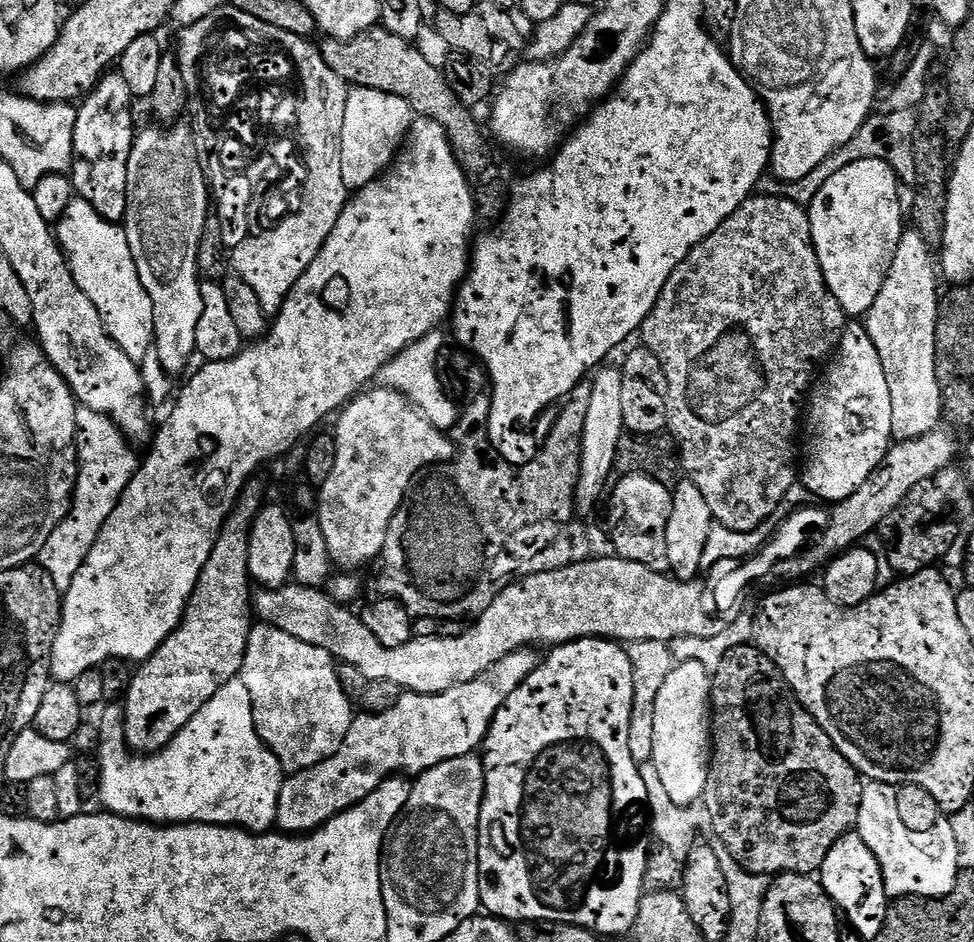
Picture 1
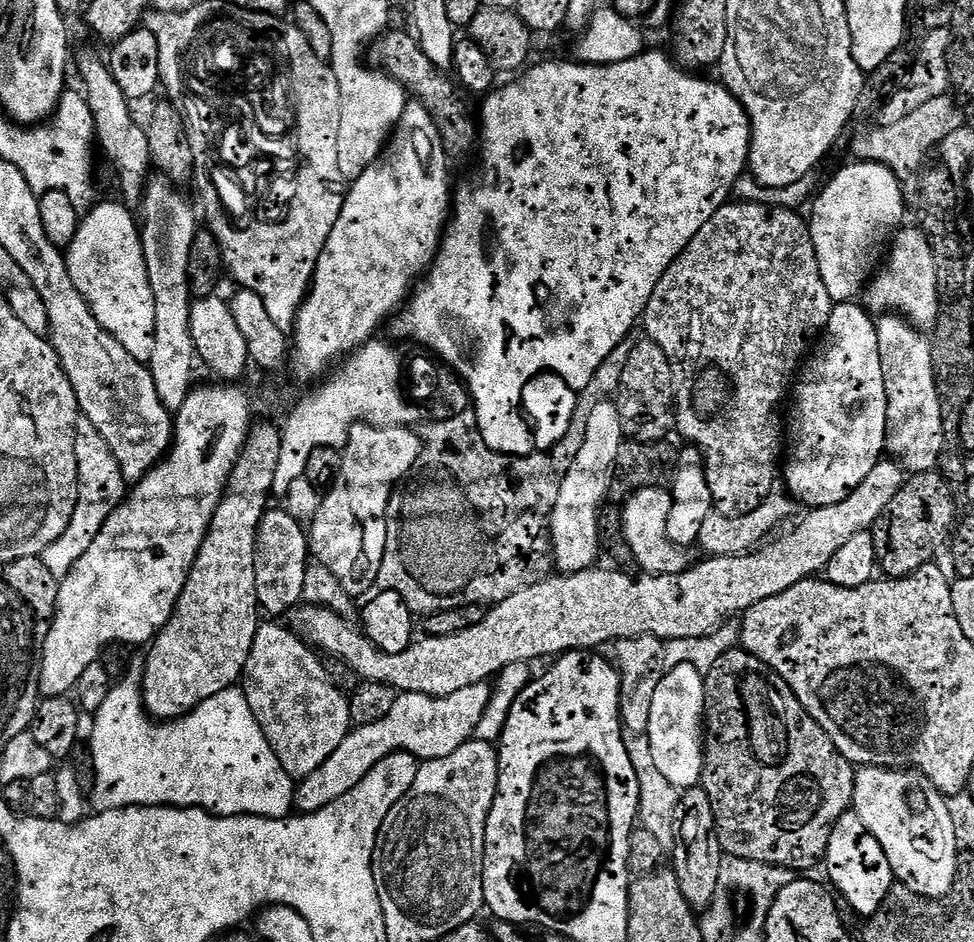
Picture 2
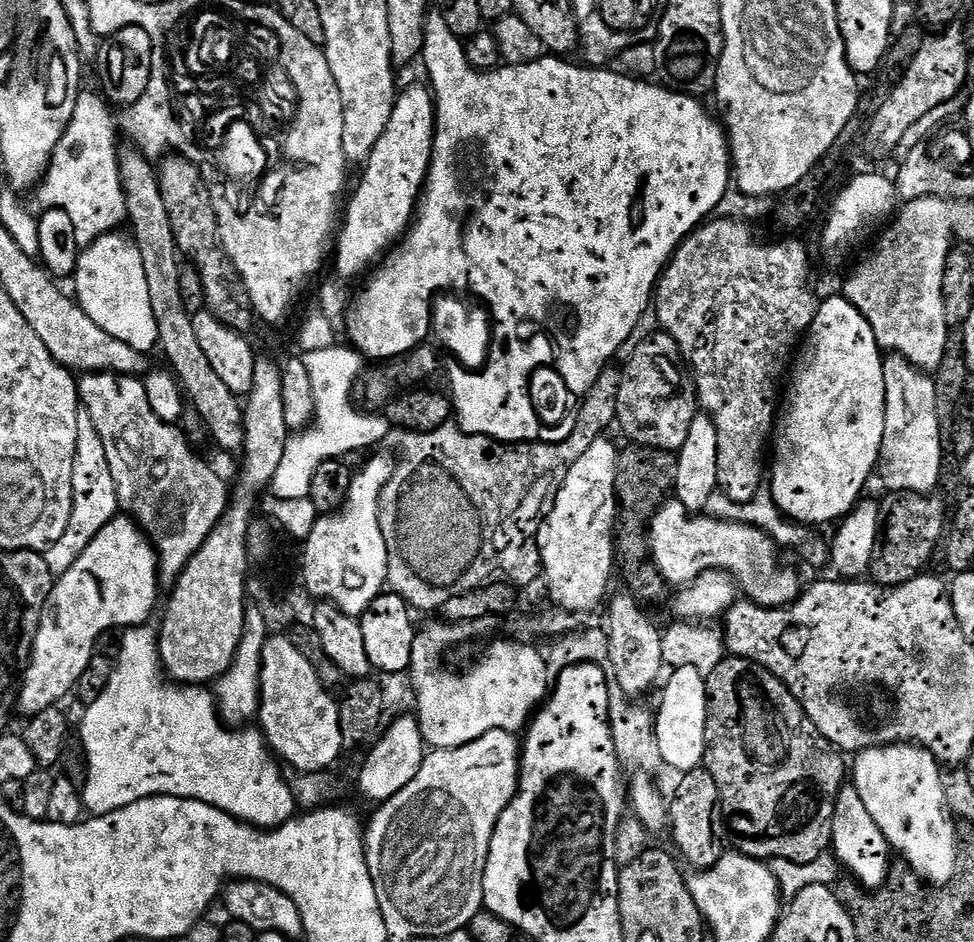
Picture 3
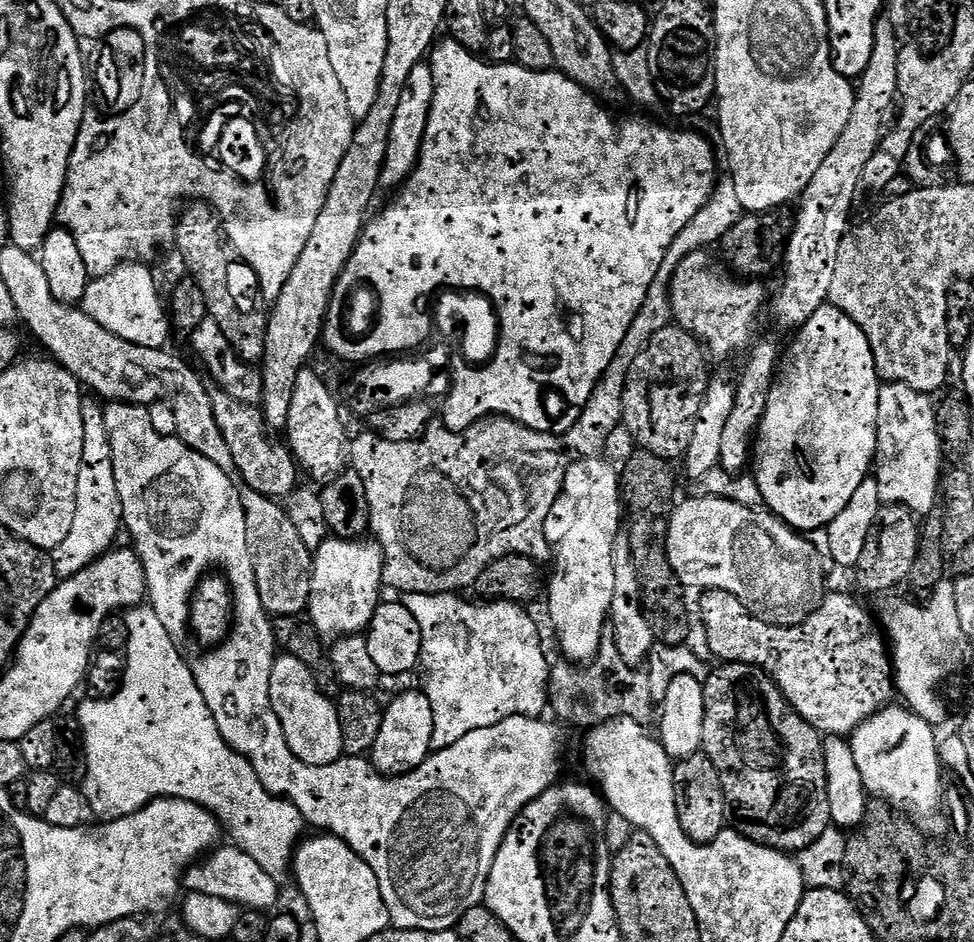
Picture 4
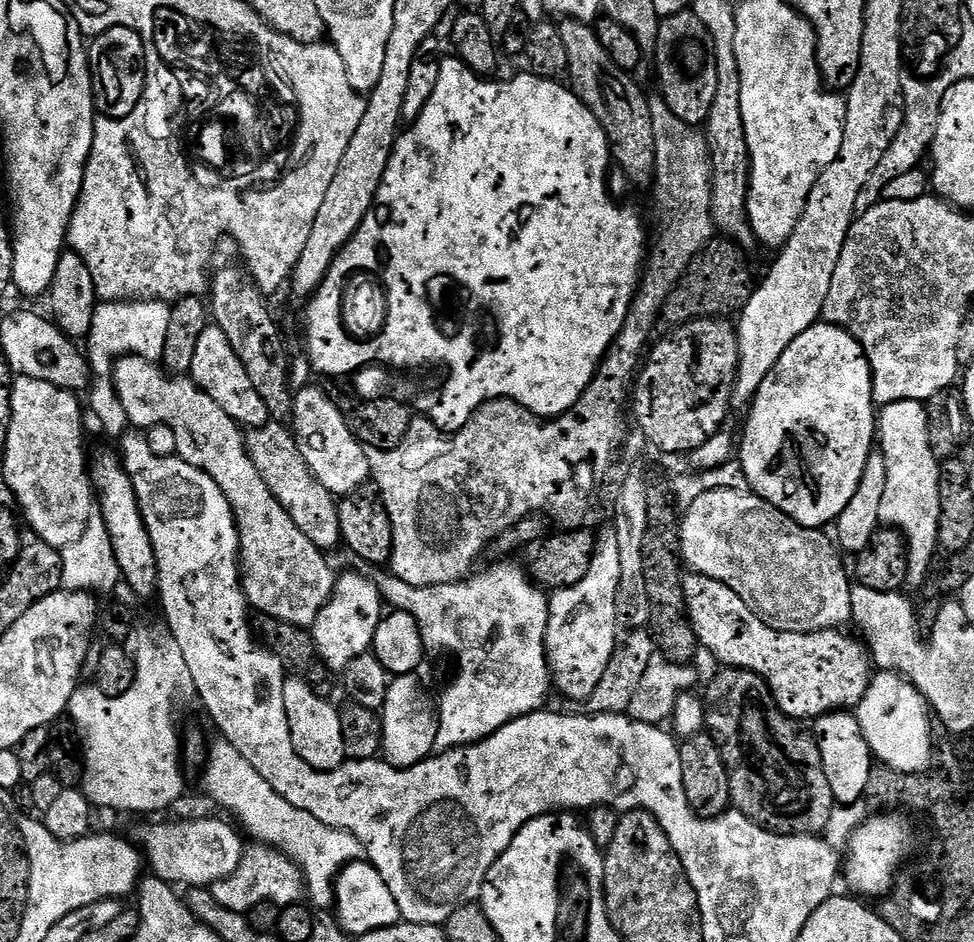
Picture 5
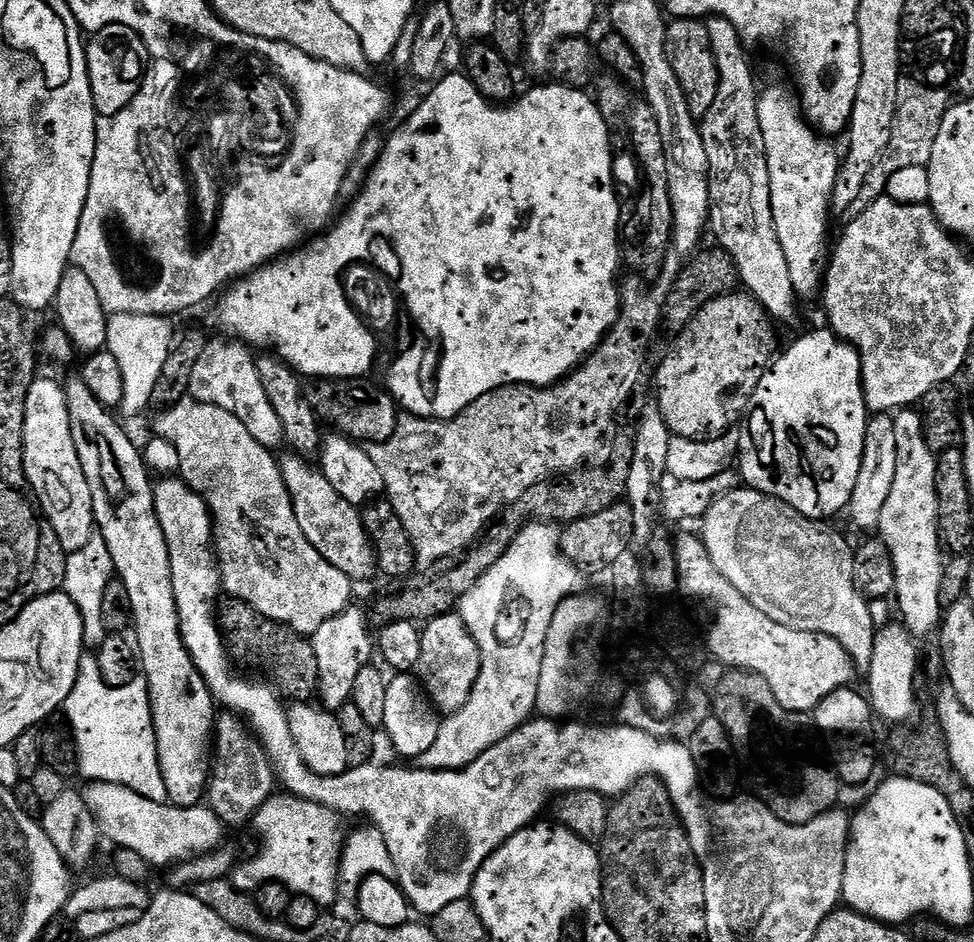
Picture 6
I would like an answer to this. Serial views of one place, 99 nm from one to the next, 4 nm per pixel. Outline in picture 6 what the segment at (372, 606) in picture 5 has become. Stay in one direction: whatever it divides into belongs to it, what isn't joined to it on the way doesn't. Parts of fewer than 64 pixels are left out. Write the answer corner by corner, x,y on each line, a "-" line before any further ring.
349,606
337,616
322,622
322,626
318,626
318,630
310,637
312,649
318,658
318,674
320,675
318,700
328,710
339,710
351,701
354,681
371,661
368,659
371,658
372,652
374,656
374,640
373,637
372,640
368,637
369,617
365,609
363,612
362,609
356,607

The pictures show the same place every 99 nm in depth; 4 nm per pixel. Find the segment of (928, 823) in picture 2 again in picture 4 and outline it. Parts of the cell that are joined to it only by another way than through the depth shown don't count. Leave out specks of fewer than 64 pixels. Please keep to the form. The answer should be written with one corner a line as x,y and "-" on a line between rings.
881,707
868,720
863,720
850,737
854,762
858,762
858,774
862,774
865,793
887,800
909,813
928,816
940,812
940,752
936,749
933,725
907,707

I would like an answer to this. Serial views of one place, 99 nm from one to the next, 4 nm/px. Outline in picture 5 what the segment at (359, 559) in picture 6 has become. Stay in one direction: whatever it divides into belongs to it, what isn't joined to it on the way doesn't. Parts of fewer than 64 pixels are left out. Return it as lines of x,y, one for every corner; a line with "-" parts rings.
269,422
261,428
251,429
245,435
244,445
248,448
254,470
258,470
270,494
274,494
286,514
290,514
294,526
298,526
298,530
302,530
302,534
306,534
316,548
329,550
336,543
339,545
342,537
338,526
337,497
312,477
310,466
306,466
306,458
302,458
291,431
283,423

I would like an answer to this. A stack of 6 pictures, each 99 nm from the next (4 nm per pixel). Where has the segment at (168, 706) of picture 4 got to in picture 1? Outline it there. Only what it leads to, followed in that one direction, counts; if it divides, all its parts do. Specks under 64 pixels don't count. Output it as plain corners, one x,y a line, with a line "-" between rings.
234,679
226,682
226,686
222,686
222,690
218,690
218,694
214,694
214,698
210,698
210,702
206,702
206,706
202,706
202,710
198,710
198,714
194,714
194,718
190,718
190,722
186,722
186,726
181,732
175,736
169,744
160,752
155,754
134,754
132,749
124,740
122,731
122,712
119,707
108,706
103,709
104,713
100,716
100,752
98,751
98,759
100,762
100,795
99,803
107,811
114,816
127,816
129,820
146,820
150,824
166,825
166,824
223,824
225,826
235,826
244,829
245,832
265,833
275,825
276,815
278,814
278,794
282,790
286,773
284,767
278,762
278,758
269,748
262,742
262,738
258,734
258,730
254,726
254,714
252,713
252,703
250,702
250,690
246,690
246,686
241,680

